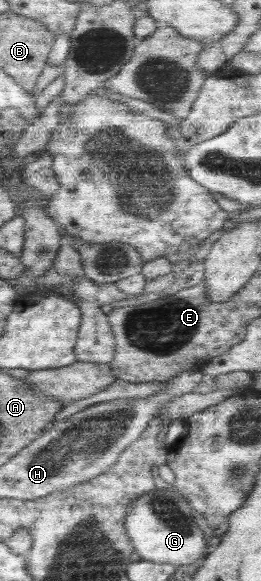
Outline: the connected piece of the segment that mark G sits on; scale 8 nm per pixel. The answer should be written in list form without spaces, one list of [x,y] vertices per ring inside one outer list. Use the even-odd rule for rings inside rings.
[[[159,484],[156,490],[143,494],[127,506],[126,536],[133,549],[145,561],[192,564],[208,554],[208,546],[200,527],[193,521],[190,504],[172,485]]]

